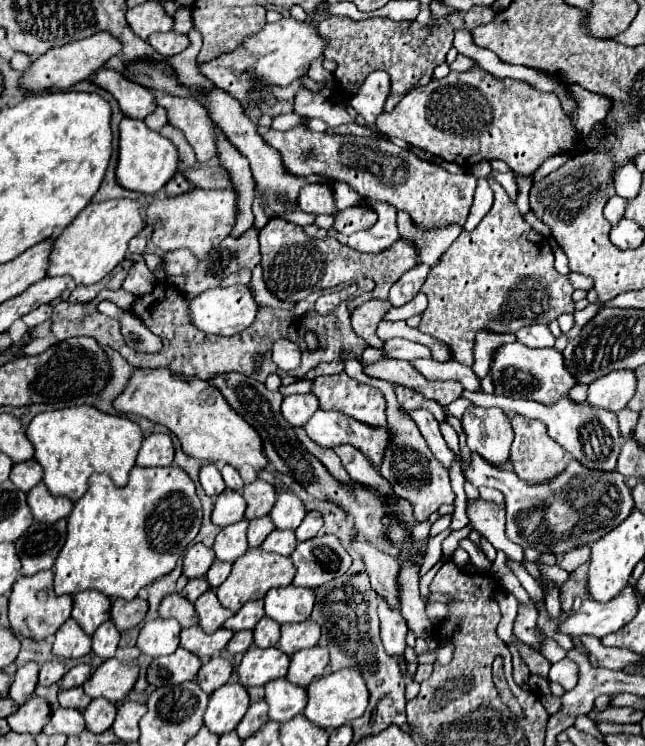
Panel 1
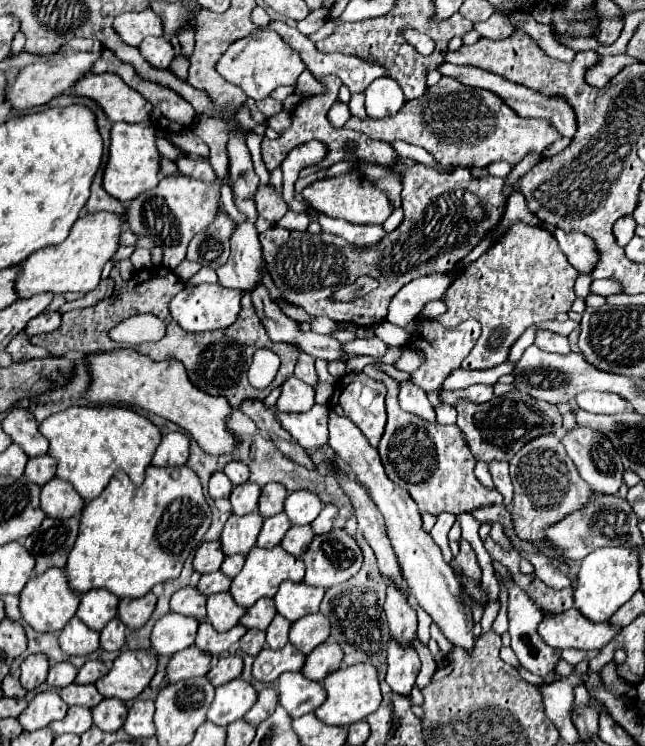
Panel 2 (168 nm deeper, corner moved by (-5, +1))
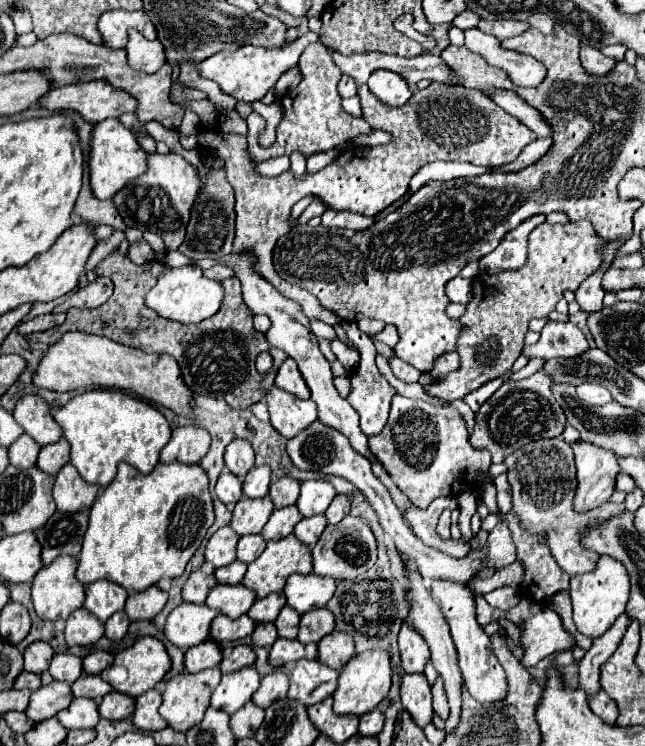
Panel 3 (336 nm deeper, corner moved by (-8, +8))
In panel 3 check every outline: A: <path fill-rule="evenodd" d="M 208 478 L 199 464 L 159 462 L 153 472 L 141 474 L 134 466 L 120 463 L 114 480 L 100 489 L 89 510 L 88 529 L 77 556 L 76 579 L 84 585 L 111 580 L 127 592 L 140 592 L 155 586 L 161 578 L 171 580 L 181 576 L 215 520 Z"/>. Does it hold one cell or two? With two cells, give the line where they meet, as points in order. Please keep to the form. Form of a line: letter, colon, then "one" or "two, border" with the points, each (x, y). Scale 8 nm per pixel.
A: one

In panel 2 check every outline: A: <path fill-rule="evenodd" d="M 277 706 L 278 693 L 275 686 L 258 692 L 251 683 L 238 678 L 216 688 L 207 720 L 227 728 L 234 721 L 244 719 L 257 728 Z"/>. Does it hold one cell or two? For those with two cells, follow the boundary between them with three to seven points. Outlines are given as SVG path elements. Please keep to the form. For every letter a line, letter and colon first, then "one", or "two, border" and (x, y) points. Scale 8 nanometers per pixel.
A: two, border (258, 692), (256, 700), (243, 715), (244, 718)

